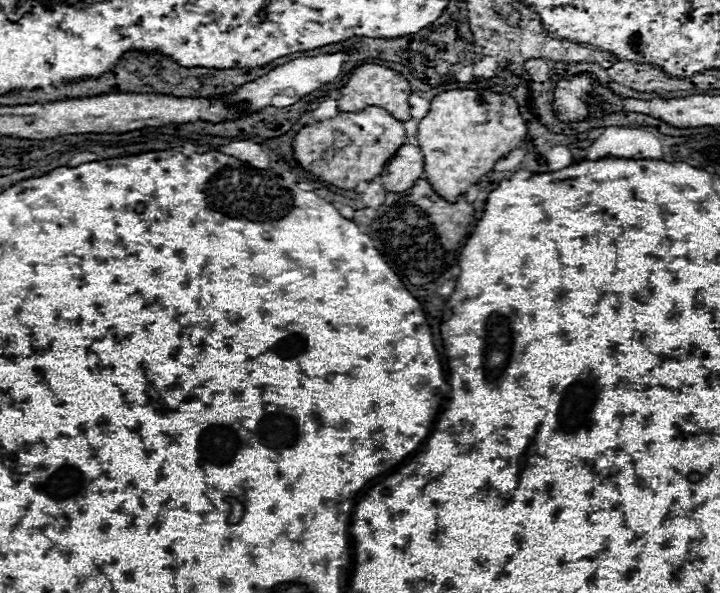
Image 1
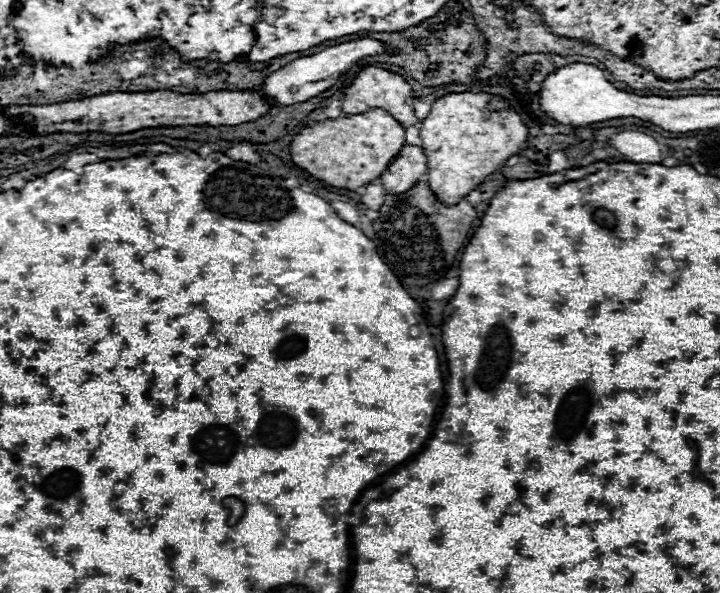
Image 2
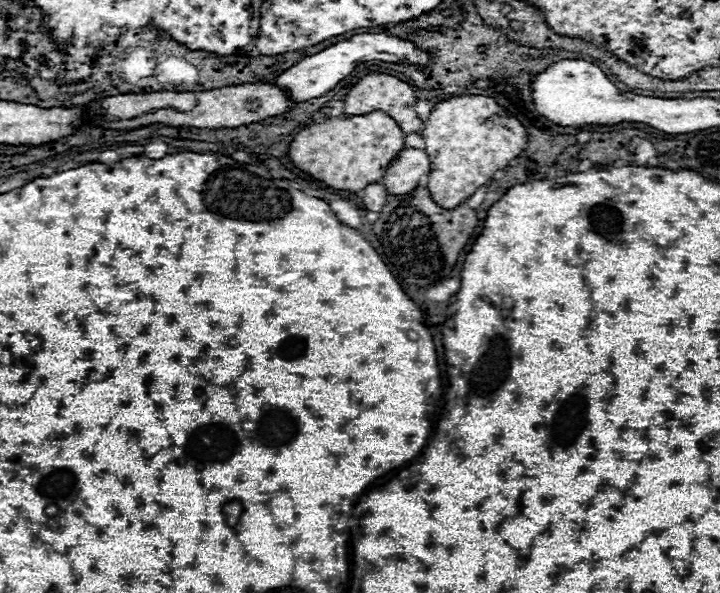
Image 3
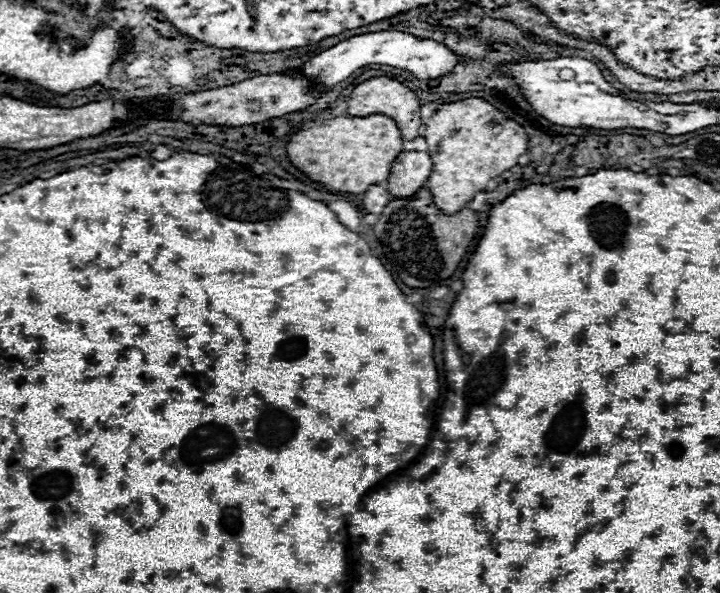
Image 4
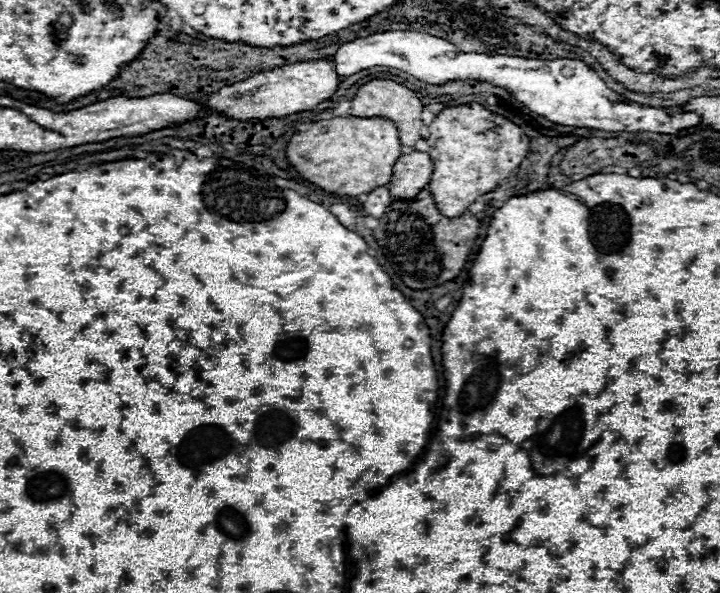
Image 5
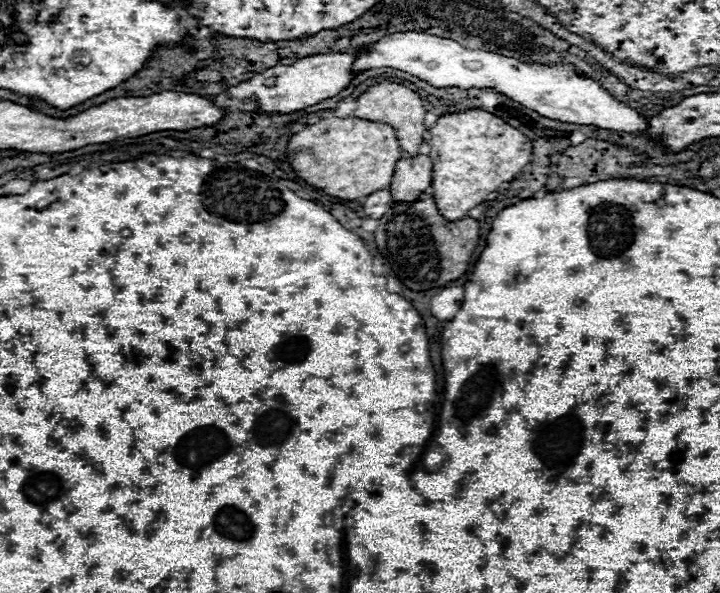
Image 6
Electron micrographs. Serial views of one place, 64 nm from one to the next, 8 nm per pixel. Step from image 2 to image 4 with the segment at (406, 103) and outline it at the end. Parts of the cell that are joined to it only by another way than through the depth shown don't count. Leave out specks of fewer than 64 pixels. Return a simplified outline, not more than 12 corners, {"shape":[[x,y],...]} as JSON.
{"shape":[[376,76],[348,98],[350,116],[386,114],[404,140],[420,136],[420,100]]}

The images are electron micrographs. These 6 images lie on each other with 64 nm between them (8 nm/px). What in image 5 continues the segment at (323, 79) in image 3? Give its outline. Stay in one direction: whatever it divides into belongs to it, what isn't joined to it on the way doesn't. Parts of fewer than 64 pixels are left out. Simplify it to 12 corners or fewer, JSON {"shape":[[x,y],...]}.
{"shape":[[420,32],[342,44],[338,78],[388,66],[480,78],[562,126],[678,134],[702,118],[624,100],[582,60],[460,52]]}

